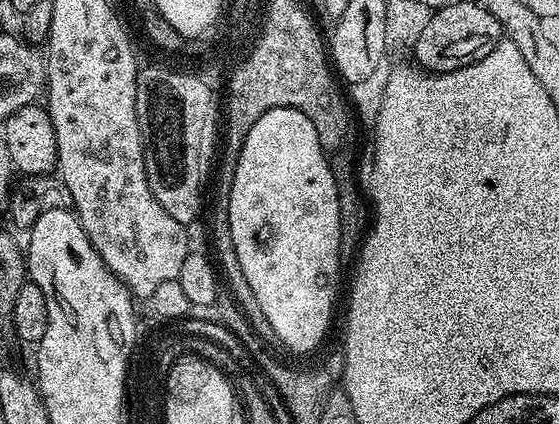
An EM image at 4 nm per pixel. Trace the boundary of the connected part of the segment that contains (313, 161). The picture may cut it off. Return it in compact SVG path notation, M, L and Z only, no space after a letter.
M272 108L267 110L267 114L258 118L255 126L251 126L251 130L245 135L237 164L233 167L233 185L229 191L229 229L237 261L243 270L243 278L247 278L247 286L251 286L251 290L259 302L259 310L263 310L271 330L278 336L282 345L288 351L290 348L297 354L303 354L312 347L321 346L326 339L324 336L329 332L329 323L333 320L333 303L337 300L337 275L343 269L340 258L339 194L336 193L335 180L331 174L328 158L320 149L315 126L311 126L311 118L307 118L307 114L294 108Z

